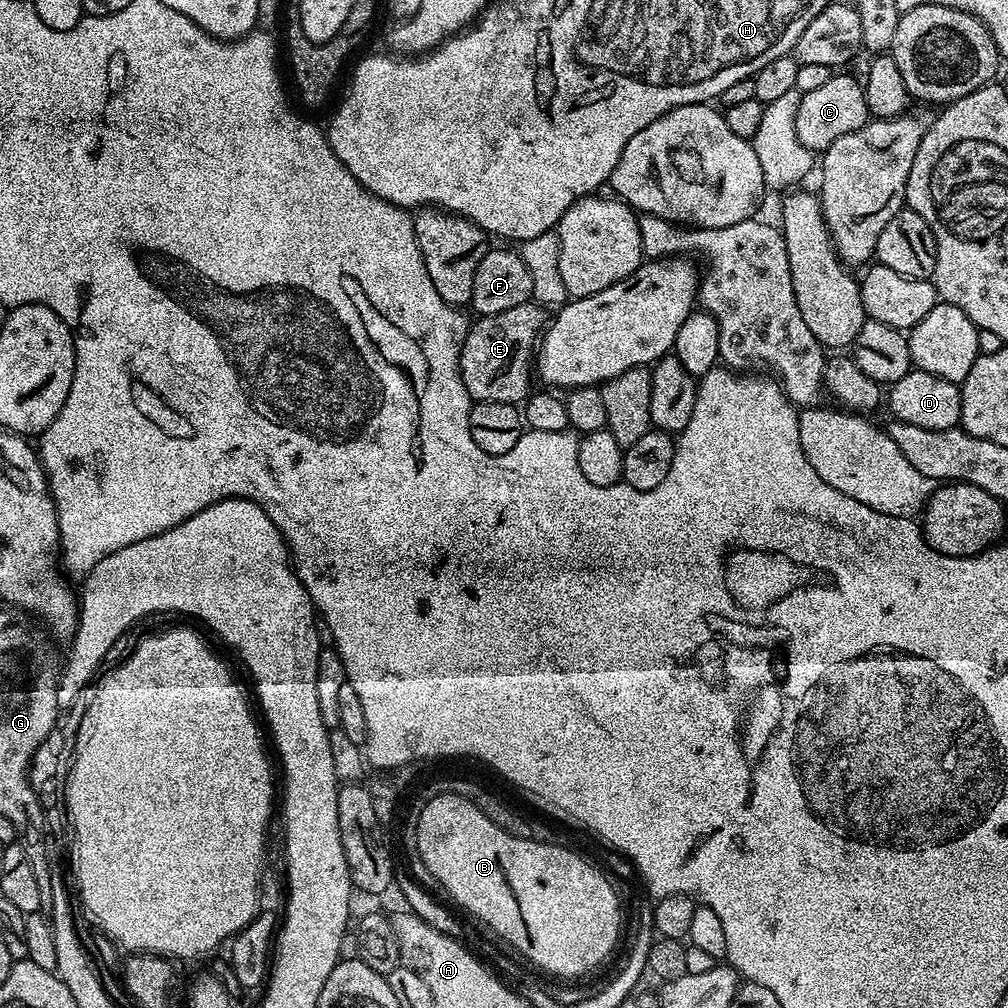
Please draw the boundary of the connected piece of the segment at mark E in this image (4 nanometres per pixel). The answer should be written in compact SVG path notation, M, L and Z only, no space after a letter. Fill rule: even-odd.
M535 302L513 306L511 310L502 310L502 314L481 316L471 321L460 347L460 377L473 401L519 405L528 399L528 383L534 380L534 368L531 363L524 364L524 359L528 351L530 356L537 347L545 327L545 309Z

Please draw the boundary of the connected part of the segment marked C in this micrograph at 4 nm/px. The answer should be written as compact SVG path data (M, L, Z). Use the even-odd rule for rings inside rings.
M834 74L830 82L801 95L798 118L794 118L794 130L798 130L798 142L802 142L802 146L806 146L814 154L823 154L830 146L834 146L834 142L838 142L838 138L858 130L869 119L864 86L854 82L848 75Z

